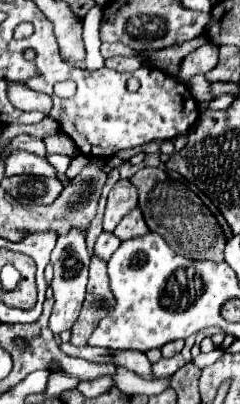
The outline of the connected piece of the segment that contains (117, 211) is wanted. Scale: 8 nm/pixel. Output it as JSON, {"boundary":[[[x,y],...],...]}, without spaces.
{"boundary":[[[119,180],[109,192],[107,210],[103,216],[103,230],[113,232],[119,220],[135,206],[137,206],[137,188],[131,184],[131,180]]]}

